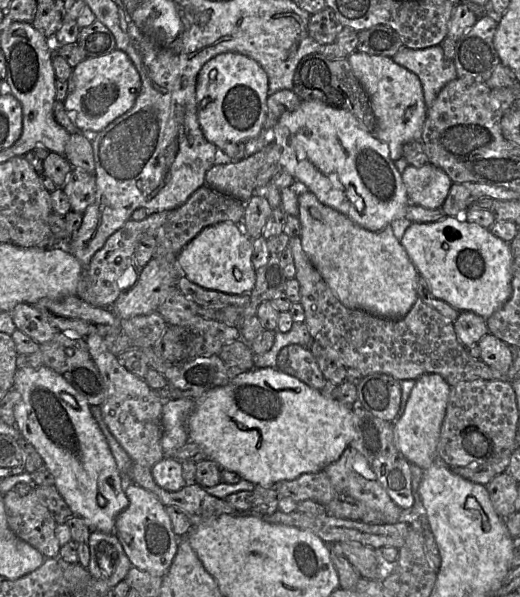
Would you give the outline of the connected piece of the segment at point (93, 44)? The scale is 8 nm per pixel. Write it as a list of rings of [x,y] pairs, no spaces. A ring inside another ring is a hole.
[[[97,20],[80,29],[76,44],[85,51],[87,58],[103,56],[116,49],[113,34]]]

